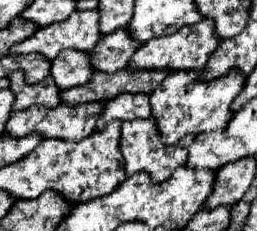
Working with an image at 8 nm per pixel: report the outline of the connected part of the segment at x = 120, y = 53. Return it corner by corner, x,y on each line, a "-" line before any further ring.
126,27
116,29
110,35
104,35
102,43
98,41
98,45
92,49
92,65
104,73
116,73
120,69
126,69
130,57
136,53
136,49
140,49
140,45
142,43
138,43

